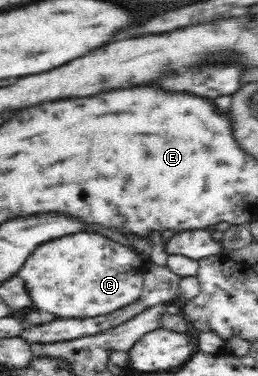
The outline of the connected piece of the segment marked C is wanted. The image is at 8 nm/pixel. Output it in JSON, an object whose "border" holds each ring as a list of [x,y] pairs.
{"border":[[[85,231],[45,242],[45,246],[39,246],[24,262],[18,275],[25,281],[35,309],[51,312],[60,318],[93,318],[125,308],[139,298],[144,283],[141,276],[148,270],[147,262],[126,245],[100,233]]]}

